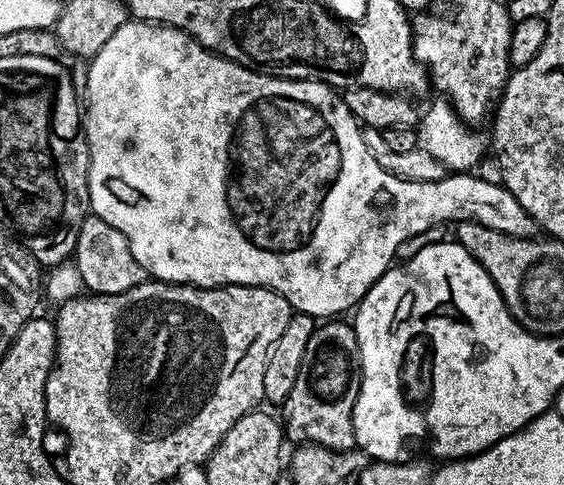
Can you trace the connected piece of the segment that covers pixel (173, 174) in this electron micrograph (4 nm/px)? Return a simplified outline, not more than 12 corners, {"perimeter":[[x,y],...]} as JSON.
{"perimeter":[[125,22],[92,216],[150,278],[348,314],[399,243],[539,226],[404,181],[344,96]]}

